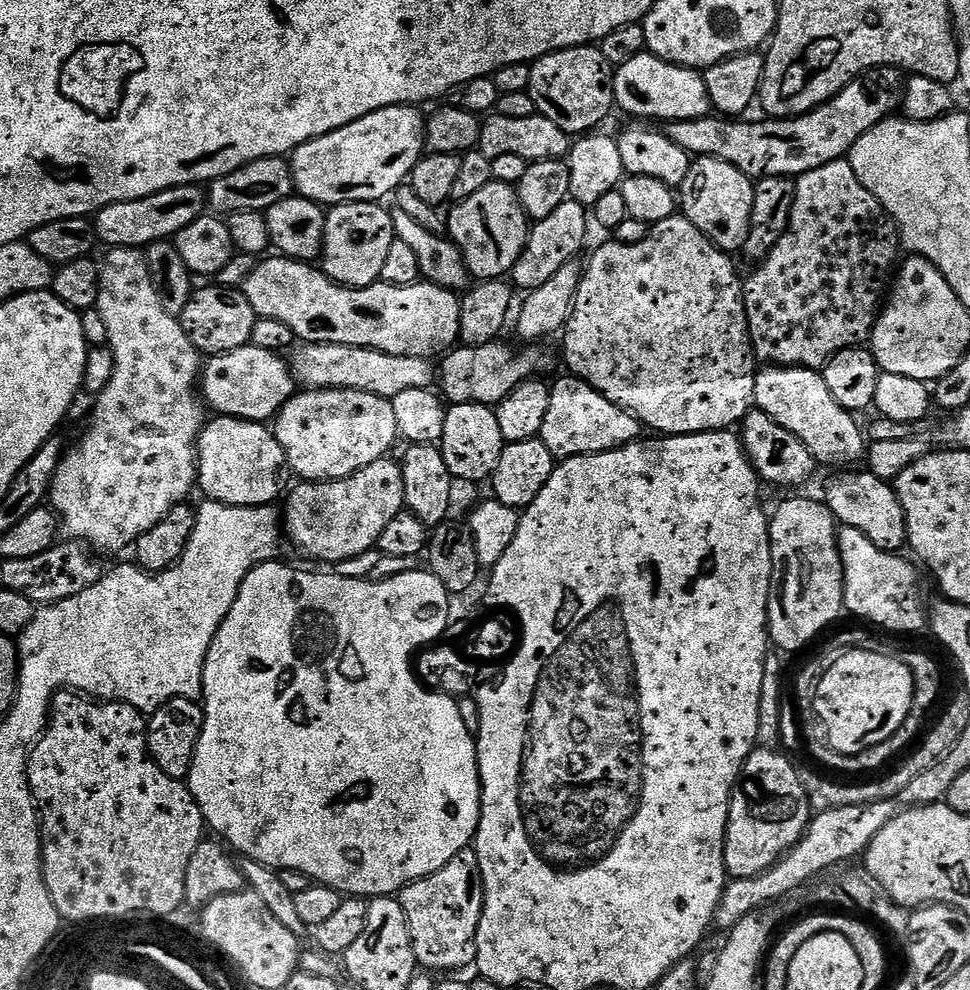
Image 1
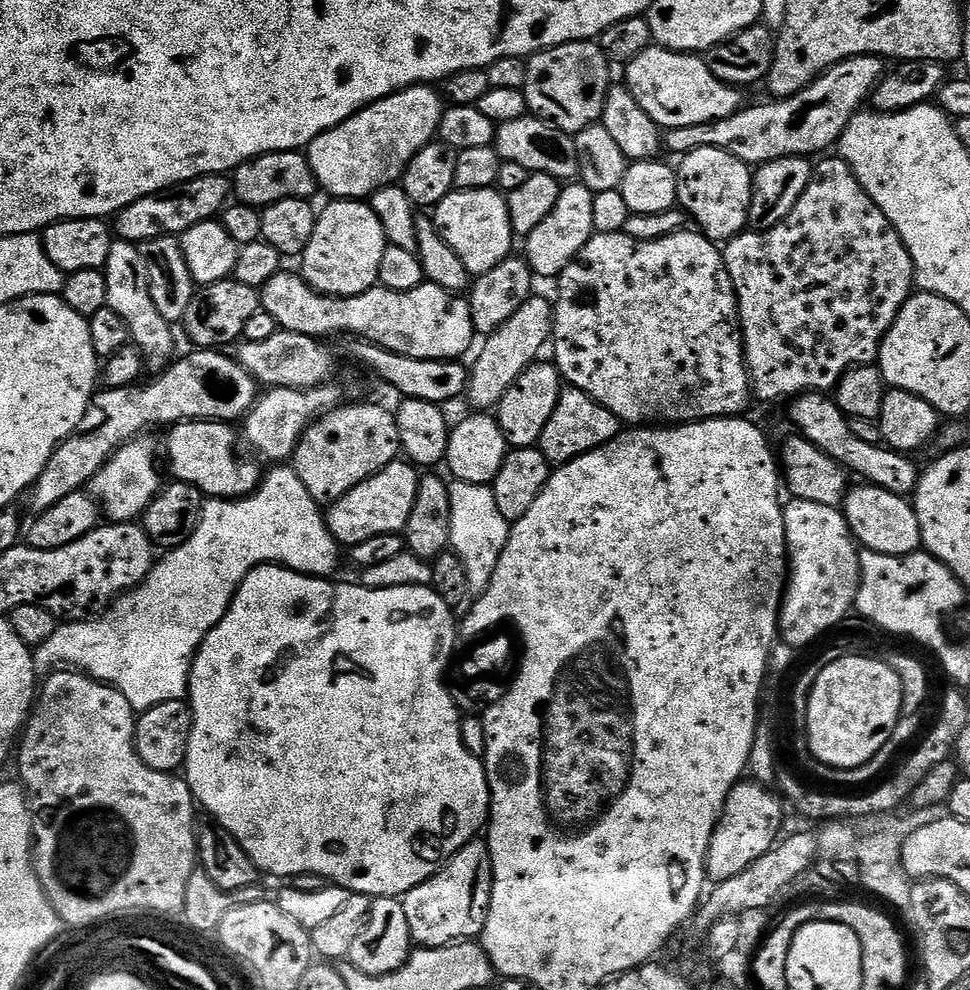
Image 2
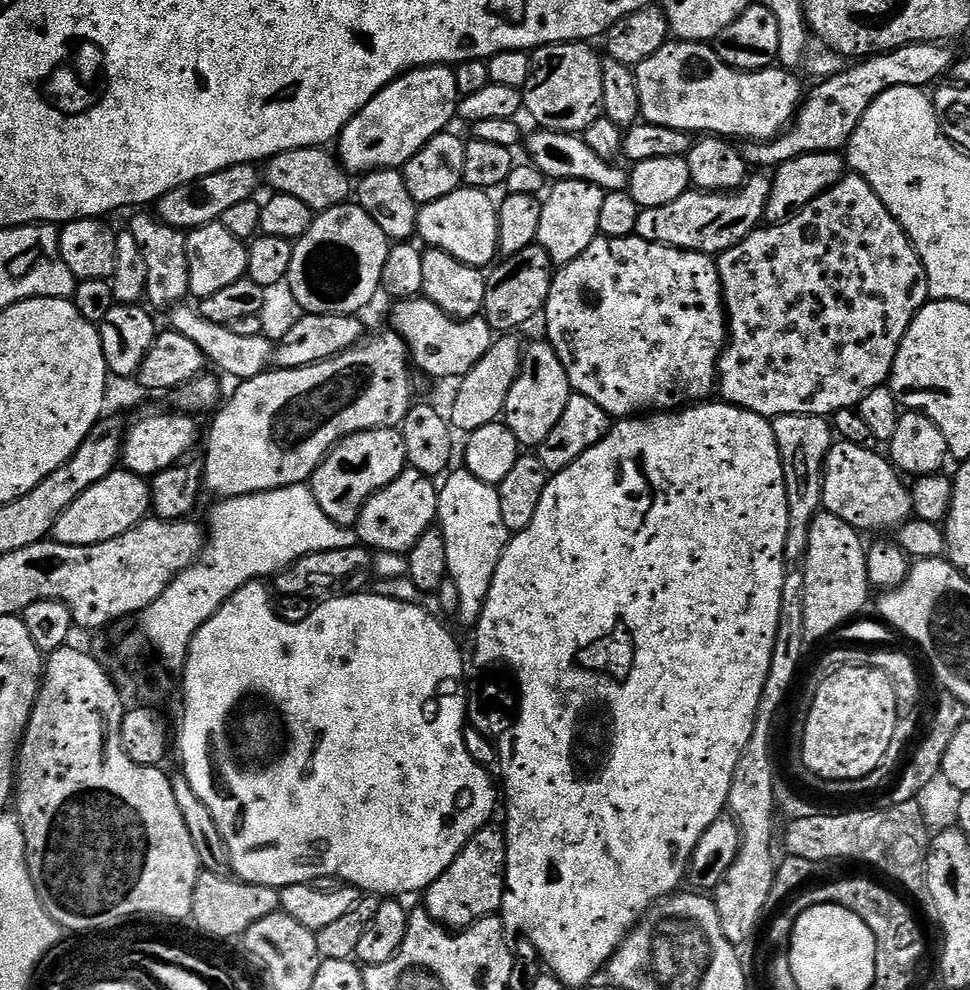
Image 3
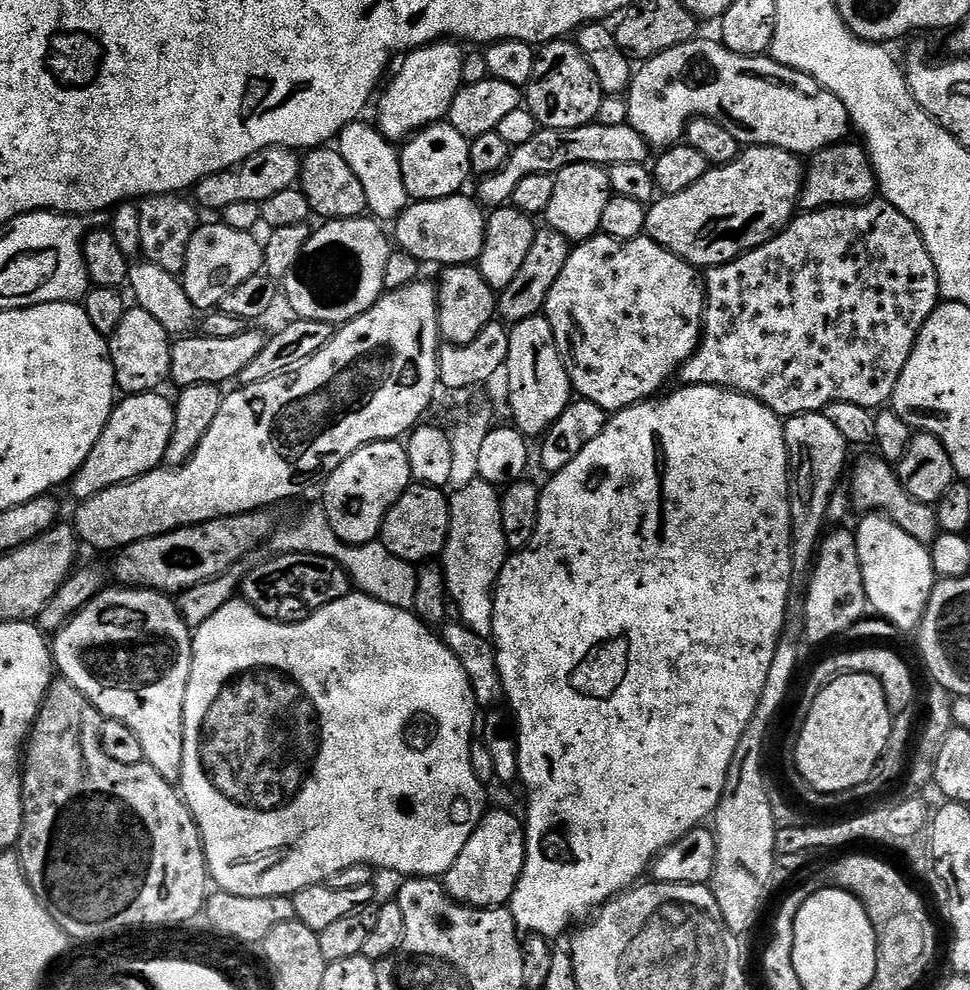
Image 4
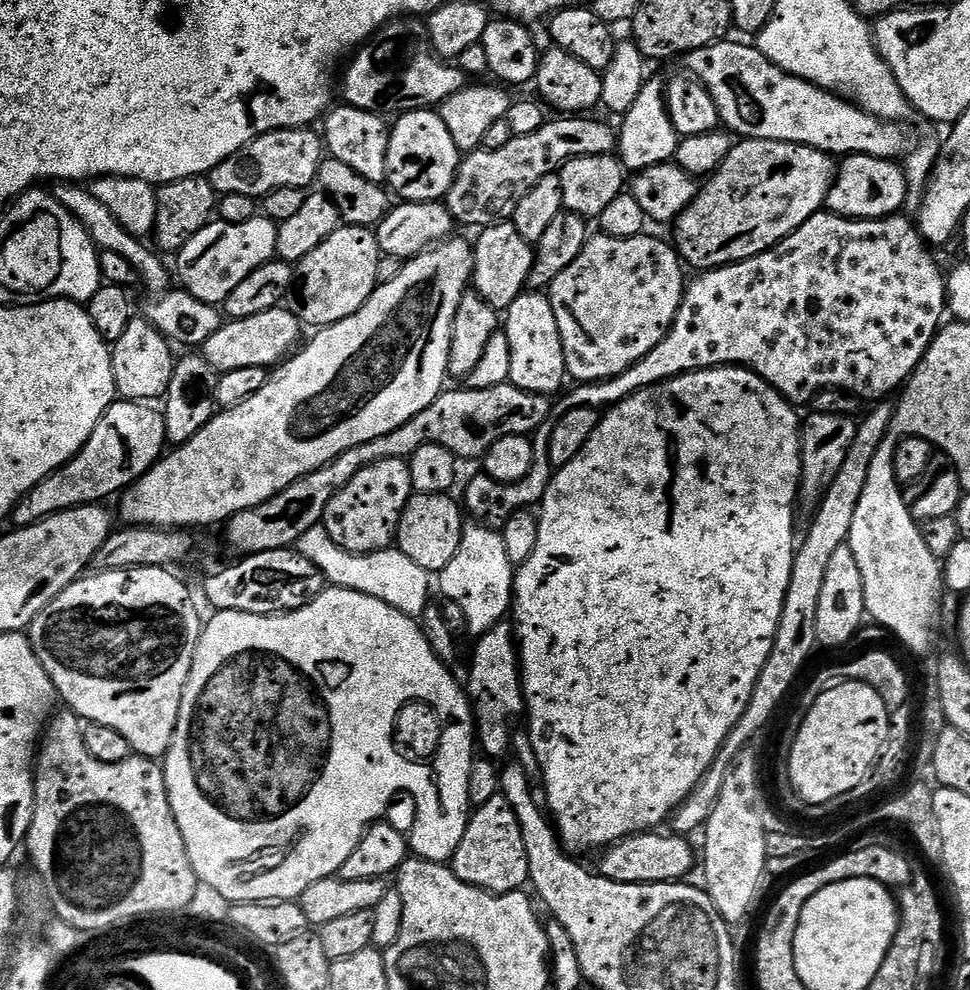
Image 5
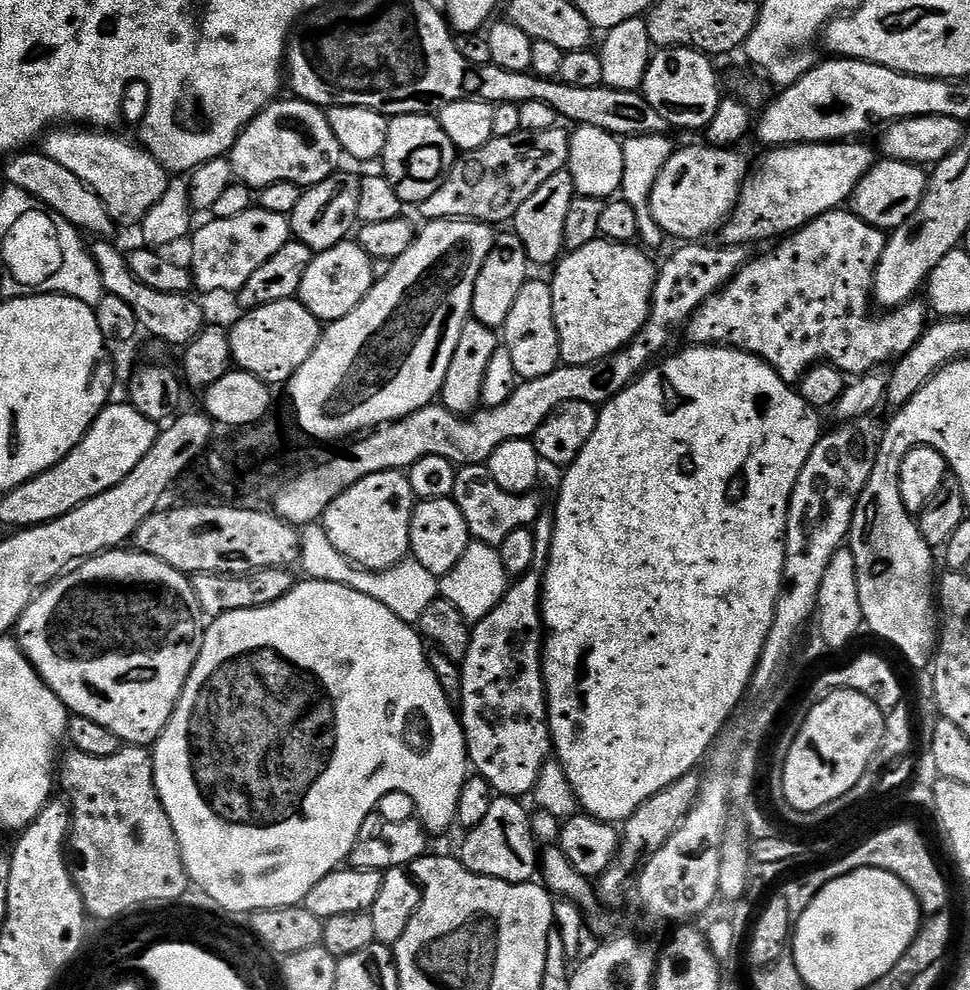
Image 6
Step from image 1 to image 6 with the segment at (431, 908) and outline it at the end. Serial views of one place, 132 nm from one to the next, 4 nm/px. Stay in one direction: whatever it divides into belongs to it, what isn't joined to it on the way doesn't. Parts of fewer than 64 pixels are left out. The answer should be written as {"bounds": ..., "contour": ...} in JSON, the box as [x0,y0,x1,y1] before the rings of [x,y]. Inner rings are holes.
{"bounds":[458,796,538,884],"contour":[[[496,796],[486,818],[474,828],[467,829],[458,859],[471,872],[486,878],[498,878],[511,884],[527,884],[538,872],[538,847],[532,833],[532,820],[519,799]]]}

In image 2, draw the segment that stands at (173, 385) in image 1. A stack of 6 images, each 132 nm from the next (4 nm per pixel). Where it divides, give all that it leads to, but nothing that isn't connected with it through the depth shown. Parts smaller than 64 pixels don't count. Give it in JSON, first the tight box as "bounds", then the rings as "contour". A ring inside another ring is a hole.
{"bounds":[90,239,176,524],"contour":[[[117,239],[110,246],[110,258],[106,258],[103,269],[106,278],[106,294],[108,307],[114,314],[126,322],[131,343],[139,348],[149,365],[164,366],[173,359],[172,351],[176,348],[176,336],[173,325],[169,324],[158,309],[154,307],[154,298],[150,298],[150,282],[146,278],[146,265],[139,247],[129,240]],[[148,434],[137,436],[129,444],[124,444],[109,458],[106,466],[94,474],[90,495],[109,521],[118,524],[139,521],[150,502],[160,492],[162,479],[160,480],[160,468],[156,465],[156,444],[150,437]]]}

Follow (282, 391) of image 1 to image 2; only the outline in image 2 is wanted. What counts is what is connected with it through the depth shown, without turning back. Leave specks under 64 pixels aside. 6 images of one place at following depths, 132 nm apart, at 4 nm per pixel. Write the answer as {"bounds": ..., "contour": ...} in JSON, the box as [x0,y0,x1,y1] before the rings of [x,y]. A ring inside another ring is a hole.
{"bounds":[32,350,258,513],"contour":[[[192,350],[181,360],[173,359],[161,371],[165,372],[150,384],[141,383],[131,388],[105,387],[97,391],[82,422],[57,446],[54,454],[50,454],[46,470],[42,470],[32,485],[33,513],[50,510],[50,506],[62,502],[62,498],[91,485],[94,474],[106,466],[109,458],[124,444],[152,430],[148,428],[156,428],[159,424],[175,426],[185,420],[236,422],[247,416],[258,399],[256,379],[235,358],[224,355],[228,354],[220,350]]]}

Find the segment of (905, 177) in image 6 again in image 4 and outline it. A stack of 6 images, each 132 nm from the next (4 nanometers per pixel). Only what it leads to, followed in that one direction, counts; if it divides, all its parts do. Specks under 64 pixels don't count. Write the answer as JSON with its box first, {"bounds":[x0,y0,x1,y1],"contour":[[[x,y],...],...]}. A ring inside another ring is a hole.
{"bounds":[799,143,877,212],"contour":[[[863,143],[831,144],[815,153],[807,161],[804,188],[800,191],[799,207],[804,212],[821,212],[824,208],[839,208],[850,204],[865,203],[877,195],[876,171]]]}

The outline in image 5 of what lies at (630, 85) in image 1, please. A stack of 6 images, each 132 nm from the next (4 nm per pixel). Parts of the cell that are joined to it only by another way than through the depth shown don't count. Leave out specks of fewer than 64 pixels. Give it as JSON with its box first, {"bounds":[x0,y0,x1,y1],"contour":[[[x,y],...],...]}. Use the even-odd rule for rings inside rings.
{"bounds":[618,38,914,174],"contour":[[[725,38],[719,44],[711,44],[702,50],[688,53],[686,63],[687,71],[697,80],[701,80],[710,98],[714,98],[720,111],[721,125],[737,137],[805,144],[827,152],[833,158],[873,156],[893,162],[907,157],[914,147],[912,132],[908,128],[904,129],[903,123],[879,120],[878,117],[856,107],[855,103],[833,94],[829,89],[819,88],[816,84],[783,72],[778,66],[771,64],[751,43],[735,44],[732,38]],[[645,79],[642,94],[638,94],[634,106],[630,106],[630,110],[623,113],[621,120],[624,121],[618,124],[618,159],[632,174],[669,163],[675,157],[676,148],[682,139],[668,117],[665,81],[652,79]]]}

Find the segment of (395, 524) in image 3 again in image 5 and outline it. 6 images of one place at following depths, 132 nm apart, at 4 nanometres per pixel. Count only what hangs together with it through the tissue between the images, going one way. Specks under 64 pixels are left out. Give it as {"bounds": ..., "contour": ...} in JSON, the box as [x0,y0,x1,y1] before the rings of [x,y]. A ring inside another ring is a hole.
{"bounds":[394,492,466,574],"contour":[[[418,492],[408,499],[402,510],[394,544],[402,554],[406,554],[406,558],[418,562],[422,570],[439,574],[446,566],[450,566],[450,558],[458,554],[458,542],[462,542],[465,523],[466,516],[461,505],[450,495]]]}

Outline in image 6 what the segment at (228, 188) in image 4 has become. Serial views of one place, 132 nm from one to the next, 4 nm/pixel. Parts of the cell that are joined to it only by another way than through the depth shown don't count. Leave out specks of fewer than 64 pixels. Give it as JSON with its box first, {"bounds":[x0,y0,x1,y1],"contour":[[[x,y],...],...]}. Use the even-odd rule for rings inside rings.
{"bounds":[230,98,342,190],"contour":[[[299,98],[284,99],[269,103],[234,142],[230,153],[232,174],[247,188],[259,190],[274,186],[274,182],[290,182],[307,190],[336,175],[341,167],[342,149],[334,130],[330,130],[327,111]]]}

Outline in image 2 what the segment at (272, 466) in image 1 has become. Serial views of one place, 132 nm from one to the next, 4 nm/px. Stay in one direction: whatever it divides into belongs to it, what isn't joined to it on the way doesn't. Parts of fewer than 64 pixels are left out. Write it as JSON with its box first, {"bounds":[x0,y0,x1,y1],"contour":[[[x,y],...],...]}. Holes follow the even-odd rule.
{"bounds":[168,420,262,500],"contour":[[[185,420],[182,424],[177,424],[175,427],[171,429],[172,432],[168,436],[168,468],[172,471],[171,479],[173,481],[182,483],[182,484],[189,484],[190,486],[198,486],[198,490],[204,493],[205,497],[208,498],[215,498],[217,500],[241,500],[243,496],[250,496],[253,492],[256,491],[257,488],[260,486],[260,482],[262,479],[262,471],[260,472],[261,465],[257,463],[255,459],[247,460],[246,457],[240,456],[240,452],[236,449],[236,436],[238,440],[238,432],[236,432],[231,423],[228,422],[221,422],[218,420]]]}

